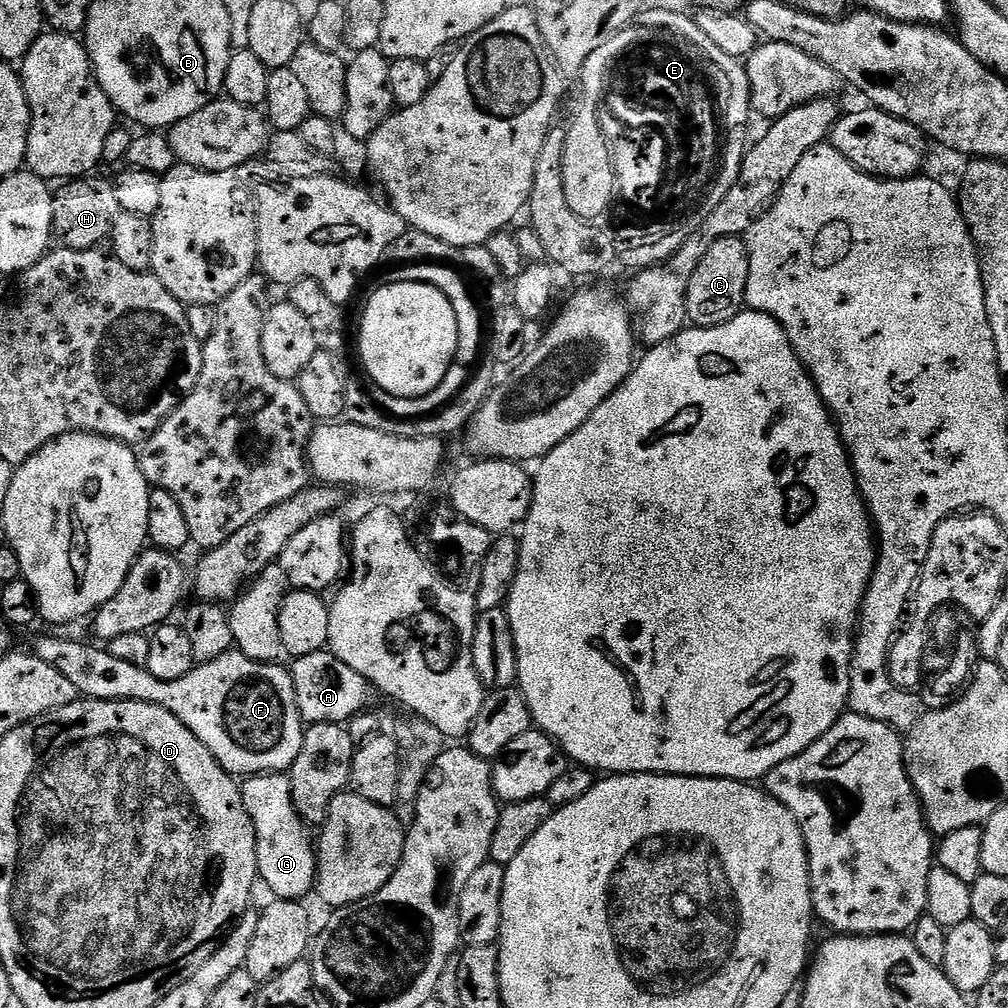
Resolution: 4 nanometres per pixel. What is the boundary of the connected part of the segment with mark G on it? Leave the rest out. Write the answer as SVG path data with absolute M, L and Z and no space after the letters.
M265 772L258 776L247 777L240 784L242 802L246 806L246 814L250 814L252 825L256 831L256 870L262 884L273 893L273 897L281 900L303 901L304 895L316 886L316 850L314 840L308 837L309 825L298 814L292 797L291 775L278 772Z

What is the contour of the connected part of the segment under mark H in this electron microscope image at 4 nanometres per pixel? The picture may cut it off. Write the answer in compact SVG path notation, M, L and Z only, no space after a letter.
M89 174L75 180L61 183L59 187L55 189L52 197L52 230L55 239L59 241L63 247L69 248L70 250L99 249L101 245L103 245L100 243L102 243L103 240L105 243L105 241L111 237L112 223L116 215L120 213L118 197L114 194L116 185L111 179L99 180L98 177L99 175Z

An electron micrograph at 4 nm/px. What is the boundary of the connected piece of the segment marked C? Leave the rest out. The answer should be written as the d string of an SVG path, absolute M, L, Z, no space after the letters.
M739 236L718 238L714 246L710 246L706 258L698 262L698 270L688 283L686 294L686 310L688 320L697 328L722 326L730 322L730 318L737 316L745 307L746 282L750 278L750 262L748 248Z

